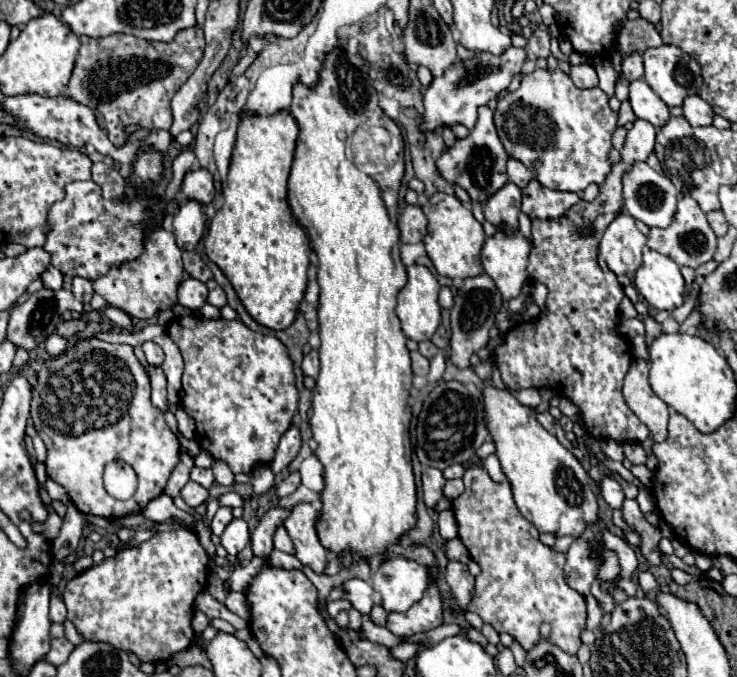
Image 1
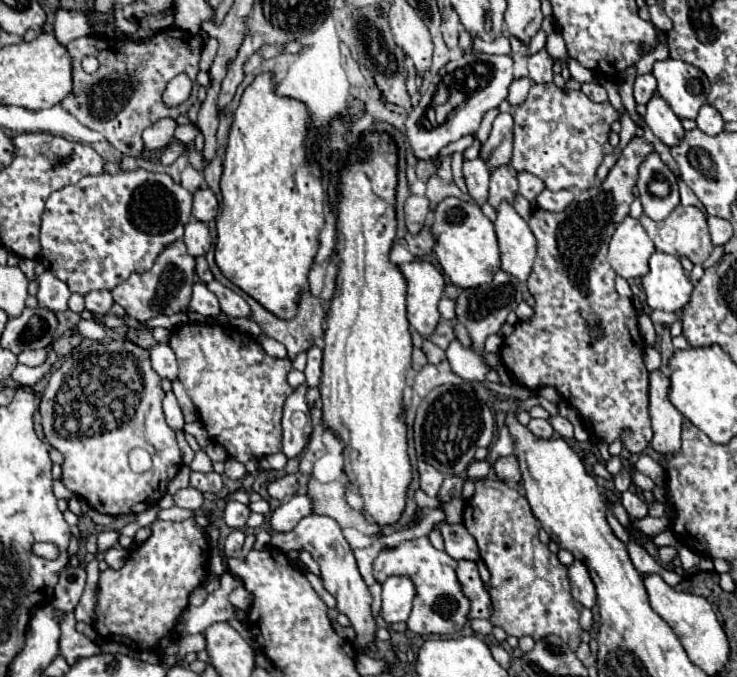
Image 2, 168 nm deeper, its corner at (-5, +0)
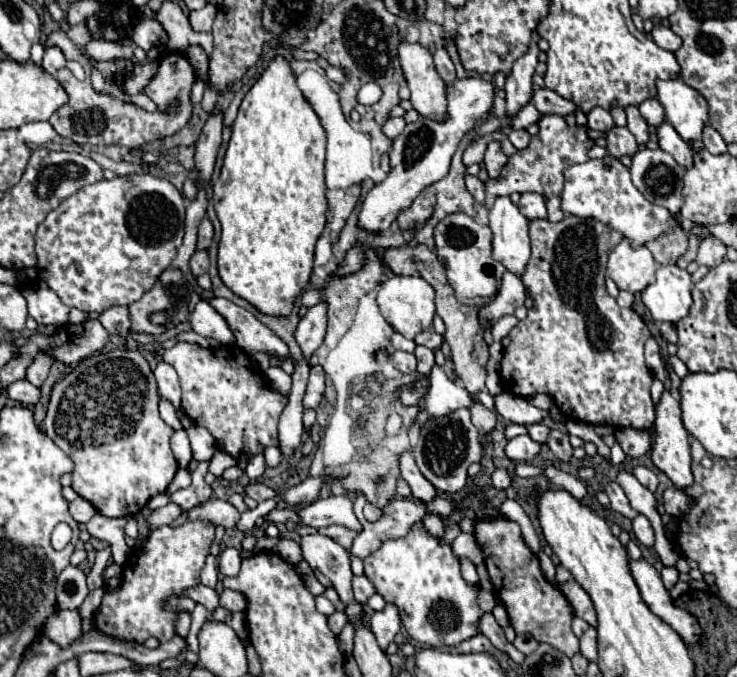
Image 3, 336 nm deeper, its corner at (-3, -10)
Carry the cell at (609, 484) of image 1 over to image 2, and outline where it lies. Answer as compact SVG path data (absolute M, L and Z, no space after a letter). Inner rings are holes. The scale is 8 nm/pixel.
M627 490L627 492L621 494L621 504L625 506L625 510L627 510L627 514L629 514L631 518L641 520L641 518L645 518L645 516L649 514L647 504L639 498L639 494L635 494L635 492L631 492L631 490Z

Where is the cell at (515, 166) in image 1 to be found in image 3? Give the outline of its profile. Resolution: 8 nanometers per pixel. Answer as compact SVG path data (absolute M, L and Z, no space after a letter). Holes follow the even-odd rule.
M525 192L525 194L521 194L519 210L521 210L521 214L527 216L529 220L533 220L533 218L545 218L545 216L547 216L545 196L535 194L535 192Z

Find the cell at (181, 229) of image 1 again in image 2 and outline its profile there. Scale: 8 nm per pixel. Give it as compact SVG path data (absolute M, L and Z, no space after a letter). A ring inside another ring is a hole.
M191 220L185 226L185 244L187 244L187 250L193 258L205 256L207 250L211 248L211 236L209 236L207 226L199 220Z

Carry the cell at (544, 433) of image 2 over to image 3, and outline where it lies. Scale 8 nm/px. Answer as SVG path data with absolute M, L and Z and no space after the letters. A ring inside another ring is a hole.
M527 434L509 440L509 444L505 446L505 454L507 454L513 462L529 462L529 460L533 460L539 452L541 452L541 444L535 442L535 440L531 440Z

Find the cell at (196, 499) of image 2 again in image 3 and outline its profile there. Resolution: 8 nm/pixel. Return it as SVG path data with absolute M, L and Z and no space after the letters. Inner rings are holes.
M169 502L167 506L163 506L159 510L153 510L153 514L149 516L149 526L151 526L151 530L155 530L159 526L169 526L181 514L183 514L183 508L177 506L175 502Z

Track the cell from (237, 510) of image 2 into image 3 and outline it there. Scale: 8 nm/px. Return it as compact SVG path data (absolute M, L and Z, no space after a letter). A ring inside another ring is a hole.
M271 500L271 502L261 502L259 506L241 512L241 518L237 520L237 526L235 526L235 528L237 528L239 532L249 532L249 530L253 530L253 528L255 528L255 520L261 518L261 516L265 516L265 514L267 514L269 510L273 510L275 506L277 506L277 502Z

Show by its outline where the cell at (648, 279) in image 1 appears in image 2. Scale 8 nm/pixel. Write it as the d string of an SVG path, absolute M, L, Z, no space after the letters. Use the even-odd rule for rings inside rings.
M655 252L649 260L649 268L649 274L643 276L643 292L651 308L677 312L689 304L693 284L677 256Z

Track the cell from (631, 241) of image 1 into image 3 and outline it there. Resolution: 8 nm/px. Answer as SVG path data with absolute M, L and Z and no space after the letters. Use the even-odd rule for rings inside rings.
M623 238L609 254L607 276L627 292L643 292L655 280L657 262L653 260L647 246L633 248L627 238Z

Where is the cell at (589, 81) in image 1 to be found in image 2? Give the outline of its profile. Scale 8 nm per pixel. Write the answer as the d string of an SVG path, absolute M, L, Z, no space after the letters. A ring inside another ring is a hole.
M583 84L581 90L583 90L583 92L589 96L589 100L593 100L593 102L607 102L607 92L605 92L605 88L599 86L599 84Z

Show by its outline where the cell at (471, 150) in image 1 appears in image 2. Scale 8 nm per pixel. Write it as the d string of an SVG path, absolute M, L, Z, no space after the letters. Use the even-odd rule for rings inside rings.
M499 114L493 120L489 140L481 148L481 156L487 156L489 170L495 170L511 160L513 150L513 114Z

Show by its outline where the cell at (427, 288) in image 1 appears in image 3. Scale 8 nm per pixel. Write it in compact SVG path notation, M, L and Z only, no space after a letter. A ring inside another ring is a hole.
M393 276L383 282L383 288L377 296L377 304L379 304L383 318L387 318L393 330L413 340L417 334L425 332L433 324L433 316L435 316L433 298L435 298L433 286L425 282L421 276Z

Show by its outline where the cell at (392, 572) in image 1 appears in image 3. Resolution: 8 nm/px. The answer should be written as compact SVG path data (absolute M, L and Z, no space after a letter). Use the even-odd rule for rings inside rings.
M391 602L385 604L383 610L375 612L371 622L371 632L375 634L379 646L385 650L389 646L389 642L393 642L395 634L401 630L401 616L399 616L399 608Z

